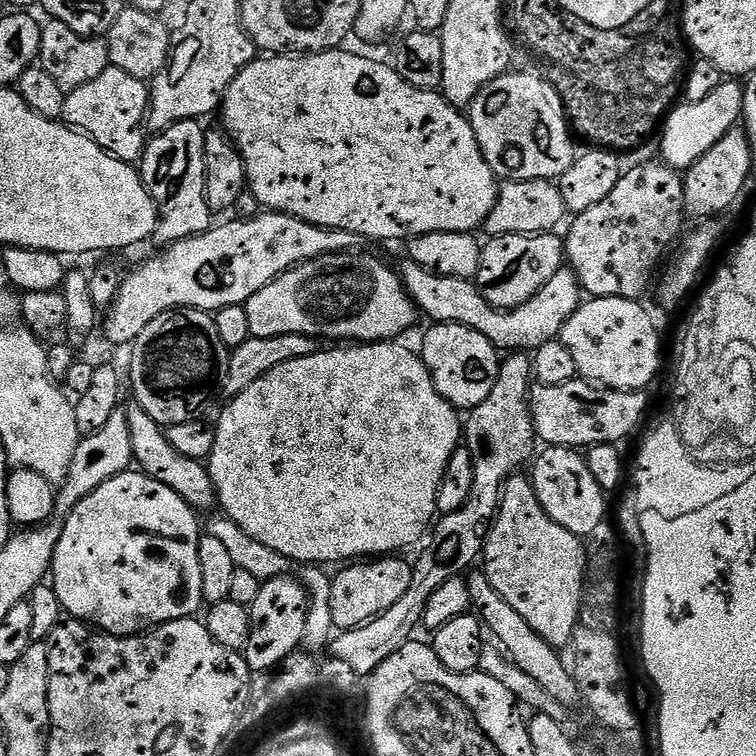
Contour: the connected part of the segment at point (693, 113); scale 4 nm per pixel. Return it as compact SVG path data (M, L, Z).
M724 78L707 98L698 102L680 102L667 113L662 124L660 152L663 163L677 170L687 170L711 150L728 132L741 123L744 114L744 84L736 78Z

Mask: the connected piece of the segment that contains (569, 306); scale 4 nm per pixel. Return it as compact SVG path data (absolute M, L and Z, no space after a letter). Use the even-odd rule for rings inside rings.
M410 259L403 261L398 271L400 281L408 291L409 298L421 313L429 316L429 321L437 324L461 324L478 330L498 350L507 350L516 354L521 350L534 350L542 346L542 342L550 342L559 337L562 326L566 326L569 318L580 309L582 289L576 282L576 275L571 268L560 269L530 302L522 302L522 306L511 310L492 308L486 298L476 289L472 280L462 278L446 278L442 274L428 272Z

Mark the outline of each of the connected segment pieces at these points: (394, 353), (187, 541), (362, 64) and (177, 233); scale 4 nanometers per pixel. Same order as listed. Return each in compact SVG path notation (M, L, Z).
M400 342L357 343L355 346L332 346L329 352L317 350L306 358L294 358L290 362L282 362L282 366L274 366L274 370L262 374L254 386L246 386L242 394L231 397L220 412L220 421L215 421L214 450L206 461L208 473L216 487L219 507L224 507L223 515L250 534L250 538L262 542L262 546L278 550L278 554L300 566L340 566L361 558L384 558L399 553L396 552L399 548L408 548L416 543L419 545L437 519L438 486L442 486L446 462L450 462L454 450L461 447L462 416L450 402L446 402L446 398L442 398L442 394L438 394L423 359L413 349L412 353L402 345Z
M129 470L102 482L66 517L54 550L50 583L65 613L109 636L134 636L159 624L195 617L204 604L198 558L202 524L196 519L196 509L170 490L170 486L162 486L162 482L139 470Z
M329 50L327 52L309 52L307 54L268 54L263 57L265 60L263 60L263 58L251 60L234 78L234 82L230 82L230 86L224 95L224 103L222 105L222 113L224 112L224 124L222 124L222 128L223 131L227 132L228 137L230 137L232 143L235 144L236 149L240 151L242 162L246 166L246 174L248 175L247 191L251 192L254 198L258 198L261 209L270 212L284 212L287 216L296 216L300 220L316 224L319 228L337 228L343 232L353 232L357 238L364 239L365 236L368 240L401 240L401 242L404 242L413 236L434 234L435 232L475 233L477 229L483 225L484 219L488 217L490 210L494 208L496 193L498 191L498 178L490 170L490 166L478 146L478 138L472 129L471 119L469 119L461 109L455 108L453 104L449 104L439 91L427 92L421 88L410 86L410 82L406 82L400 77L391 63L383 64L380 60L371 60L368 56L355 56L352 52L344 51L345 50Z
M183 120L174 126L170 126L165 132L155 133L147 141L144 155L138 161L140 179L152 195L156 203L156 230L154 240L160 246L177 244L179 240L185 240L191 236L201 236L214 224L214 213L206 206L206 194L204 193L204 133L205 125L200 120Z

